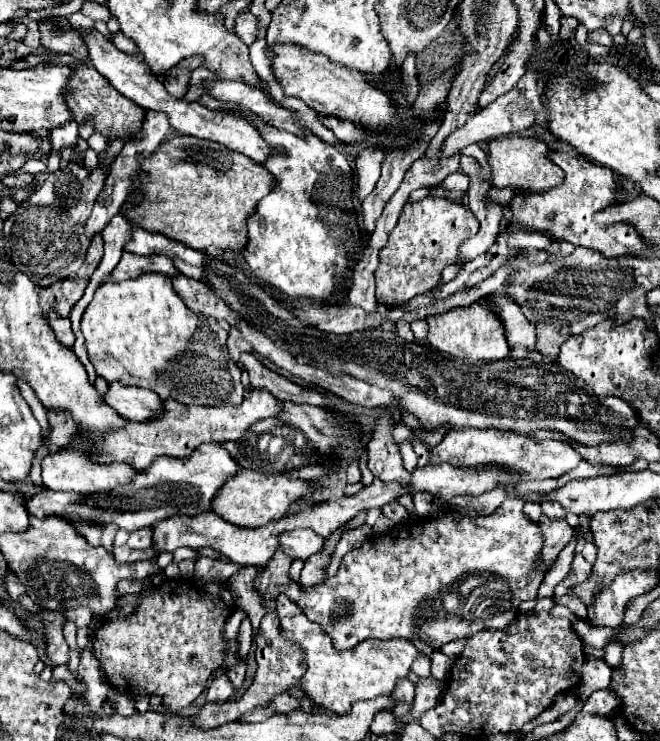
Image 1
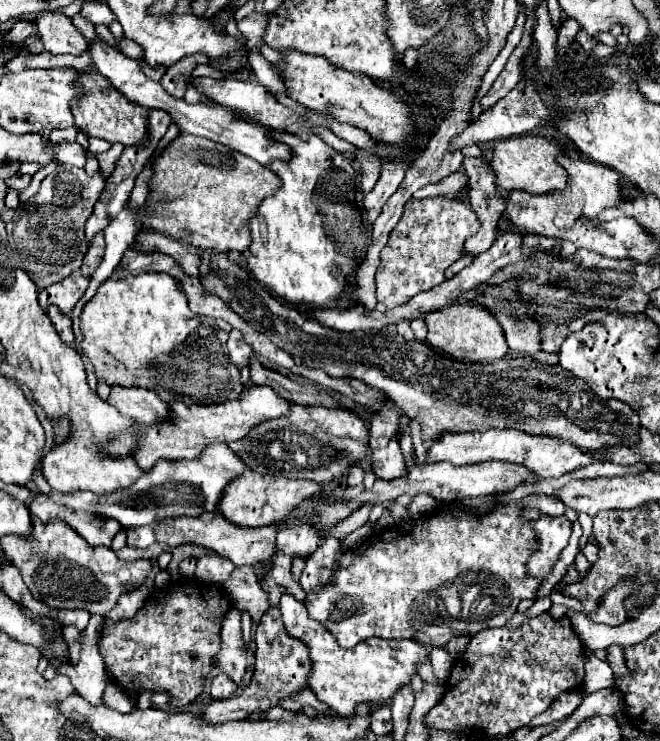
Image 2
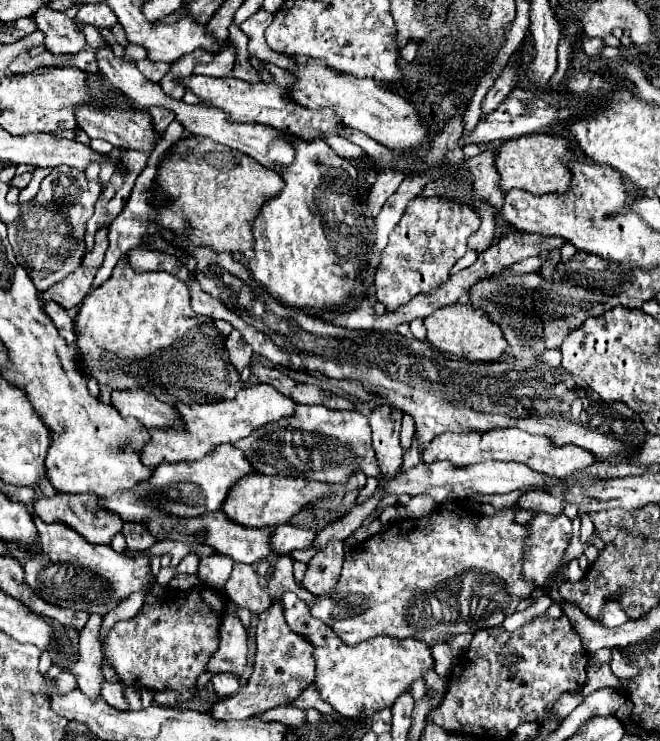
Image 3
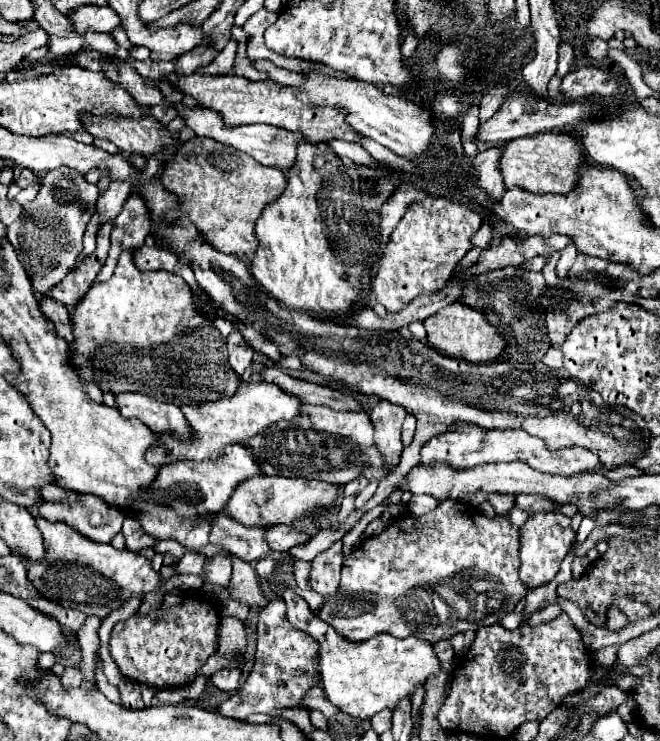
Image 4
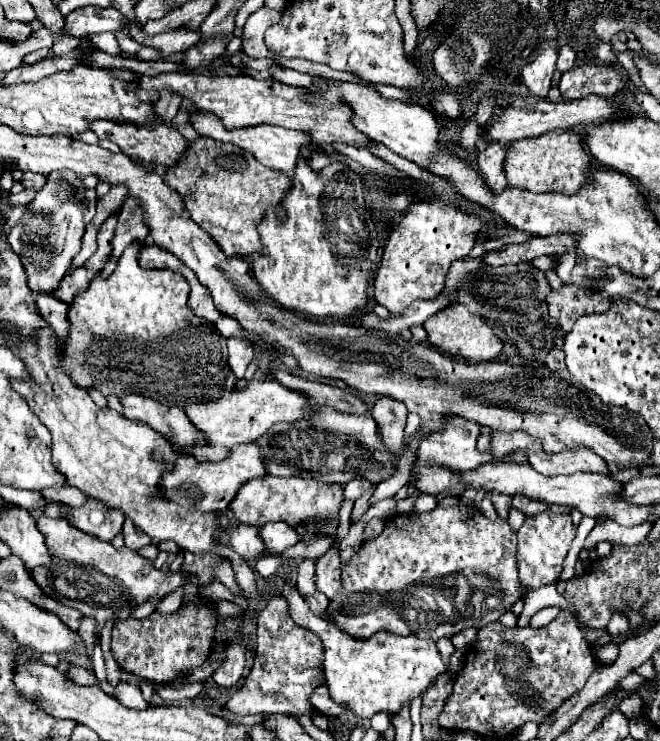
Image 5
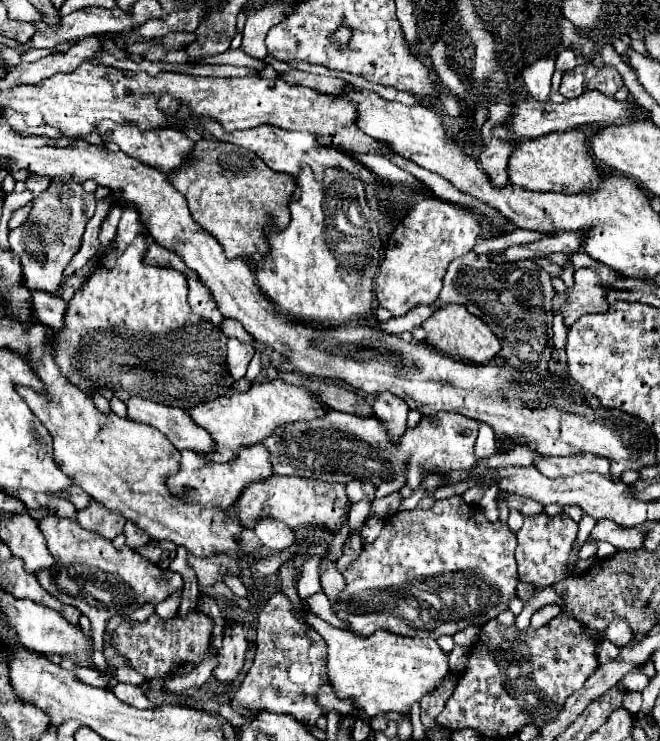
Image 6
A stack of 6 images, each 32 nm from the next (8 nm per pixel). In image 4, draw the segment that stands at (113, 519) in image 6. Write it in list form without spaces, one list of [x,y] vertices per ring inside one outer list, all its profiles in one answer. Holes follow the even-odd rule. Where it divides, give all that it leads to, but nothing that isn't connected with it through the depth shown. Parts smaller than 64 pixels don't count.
[[[86,496],[82,504],[70,506],[68,502],[48,502],[38,504],[38,514],[52,522],[66,522],[82,536],[88,536],[92,542],[108,544],[120,530],[124,516],[116,508],[108,508],[104,500],[96,496]]]

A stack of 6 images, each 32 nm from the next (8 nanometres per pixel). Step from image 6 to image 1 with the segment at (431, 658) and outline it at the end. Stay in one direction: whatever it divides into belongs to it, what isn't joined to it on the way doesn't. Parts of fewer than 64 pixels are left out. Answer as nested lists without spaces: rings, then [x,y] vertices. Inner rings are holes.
[[[276,596],[276,612],[280,620],[280,630],[284,632],[284,638],[292,644],[296,644],[306,656],[306,672],[300,680],[300,690],[322,710],[334,712],[334,714],[346,714],[350,712],[350,706],[358,700],[370,700],[382,694],[392,694],[396,680],[406,678],[410,672],[410,664],[420,654],[408,640],[380,640],[369,638],[356,644],[356,648],[342,652],[336,652],[332,648],[332,642],[328,634],[322,632],[322,628],[314,622],[310,622],[300,608],[286,596]]]

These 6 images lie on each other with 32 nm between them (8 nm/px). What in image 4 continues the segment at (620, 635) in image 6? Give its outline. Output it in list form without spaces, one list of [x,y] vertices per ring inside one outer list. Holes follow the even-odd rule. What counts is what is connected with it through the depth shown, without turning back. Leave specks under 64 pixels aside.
[[[612,604],[612,608],[608,608],[608,616],[606,616],[606,628],[610,630],[620,630],[624,628],[628,622],[628,618],[624,616],[624,612],[620,612],[620,608],[616,608],[616,604]]]

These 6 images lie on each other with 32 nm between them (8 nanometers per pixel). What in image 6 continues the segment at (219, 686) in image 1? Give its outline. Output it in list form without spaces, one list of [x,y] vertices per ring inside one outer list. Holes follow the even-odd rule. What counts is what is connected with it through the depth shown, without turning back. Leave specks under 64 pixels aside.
[[[230,622],[224,628],[224,640],[222,640],[222,648],[218,650],[218,666],[214,668],[214,678],[224,684],[236,682],[244,666],[246,650],[248,644],[246,644],[244,626]]]

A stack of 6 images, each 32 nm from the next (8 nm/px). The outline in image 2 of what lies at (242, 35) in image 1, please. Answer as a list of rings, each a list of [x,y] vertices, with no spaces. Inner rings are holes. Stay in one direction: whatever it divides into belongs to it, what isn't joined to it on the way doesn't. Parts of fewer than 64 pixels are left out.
[[[248,14],[236,26],[238,26],[242,38],[246,40],[246,46],[248,48],[254,48],[258,42],[262,42],[266,24],[268,24],[266,22],[266,16],[262,16],[262,14]]]

